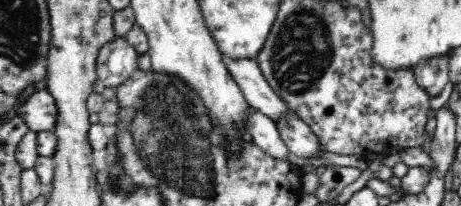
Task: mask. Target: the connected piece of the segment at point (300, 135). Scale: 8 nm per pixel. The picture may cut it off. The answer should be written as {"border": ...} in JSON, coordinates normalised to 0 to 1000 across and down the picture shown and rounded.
{"border":[[[627,549],[620,553],[618,563],[610,563],[612,583],[601,592],[601,631],[605,636],[605,650],[610,655],[612,684],[616,699],[623,704],[623,718],[629,728],[631,743],[640,748],[640,757],[649,757],[649,767],[675,767],[677,757],[688,757],[692,748],[692,733],[705,733],[705,728],[694,728],[694,689],[692,675],[685,670],[683,646],[672,626],[672,612],[668,602],[662,602],[655,578],[651,578],[640,549]]]}

